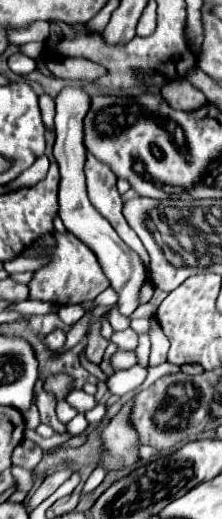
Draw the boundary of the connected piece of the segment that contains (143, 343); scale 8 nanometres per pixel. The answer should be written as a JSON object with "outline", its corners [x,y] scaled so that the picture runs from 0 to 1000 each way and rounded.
{"outline":[[[626,644],[622,657],[622,669],[608,674],[622,688],[622,701],[644,707],[667,707],[671,684],[680,674],[671,644]]]}

